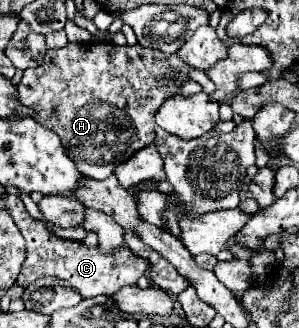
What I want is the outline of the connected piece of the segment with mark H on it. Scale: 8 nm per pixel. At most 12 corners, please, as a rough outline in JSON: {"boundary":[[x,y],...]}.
{"boundary":[[112,42],[24,70],[18,102],[104,180],[192,68]]}

